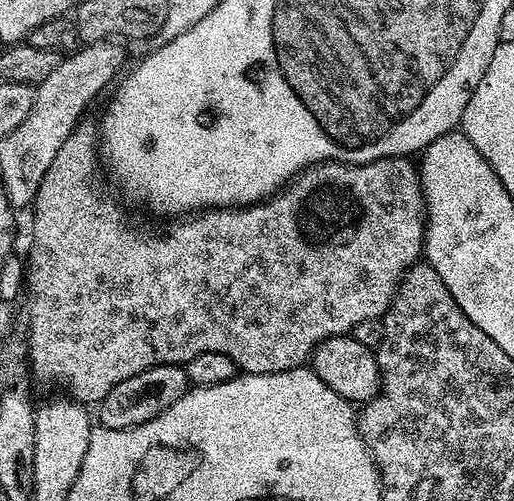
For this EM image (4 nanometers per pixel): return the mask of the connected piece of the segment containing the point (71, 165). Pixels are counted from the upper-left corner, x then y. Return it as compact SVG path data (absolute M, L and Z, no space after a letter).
M82 119L77 122L73 133L67 135L63 147L55 151L55 159L51 159L51 167L47 167L47 175L43 175L43 183L39 183L37 188L37 199L31 206L33 212L33 250L27 256L27 289L33 292L29 297L29 347L27 345L27 365L31 370L32 376L37 376L41 381L57 380L63 388L66 389L68 396L74 401L82 403L99 403L111 391L111 387L123 383L123 379L131 379L131 375L139 375L139 371L147 371L156 365L179 365L184 366L185 362L195 359L195 355L203 355L203 351L219 351L219 355L227 355L237 364L238 370L245 375L272 375L300 369L313 356L313 350L318 345L322 345L327 339L332 337L344 337L349 335L352 328L357 323L365 319L384 318L389 310L390 303L393 302L393 296L397 294L397 286L400 285L402 277L409 272L410 265L418 264L419 258L423 253L425 244L425 203L421 200L421 182L419 180L418 170L415 168L408 156L404 157L384 157L371 163L362 165L346 165L344 161L323 161L319 165L311 165L307 169L302 169L284 189L273 194L272 197L257 202L255 205L244 207L210 207L204 211L194 212L192 215L182 216L180 219L173 219L166 229L161 229L156 233L153 229L136 229L131 222L125 221L125 213L101 190L101 181L97 178L97 165L99 169L99 129L96 124L93 125L89 119Z

